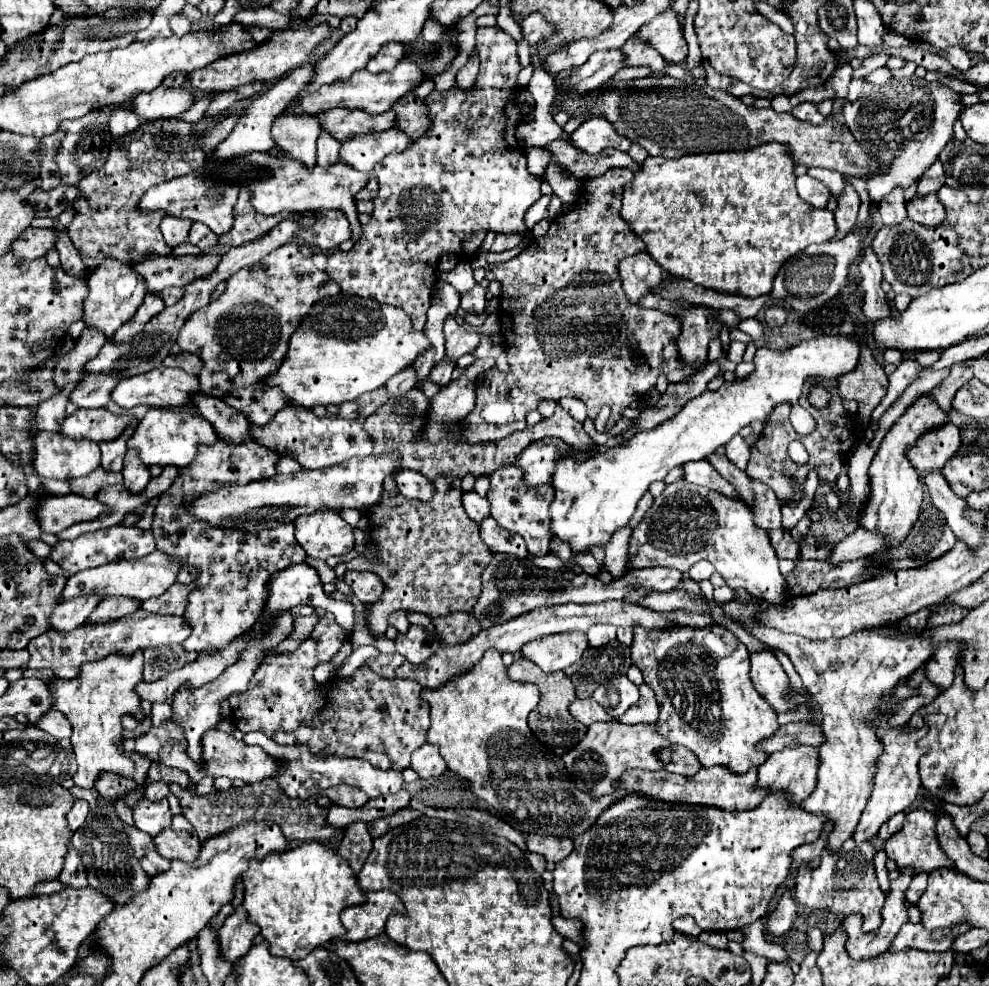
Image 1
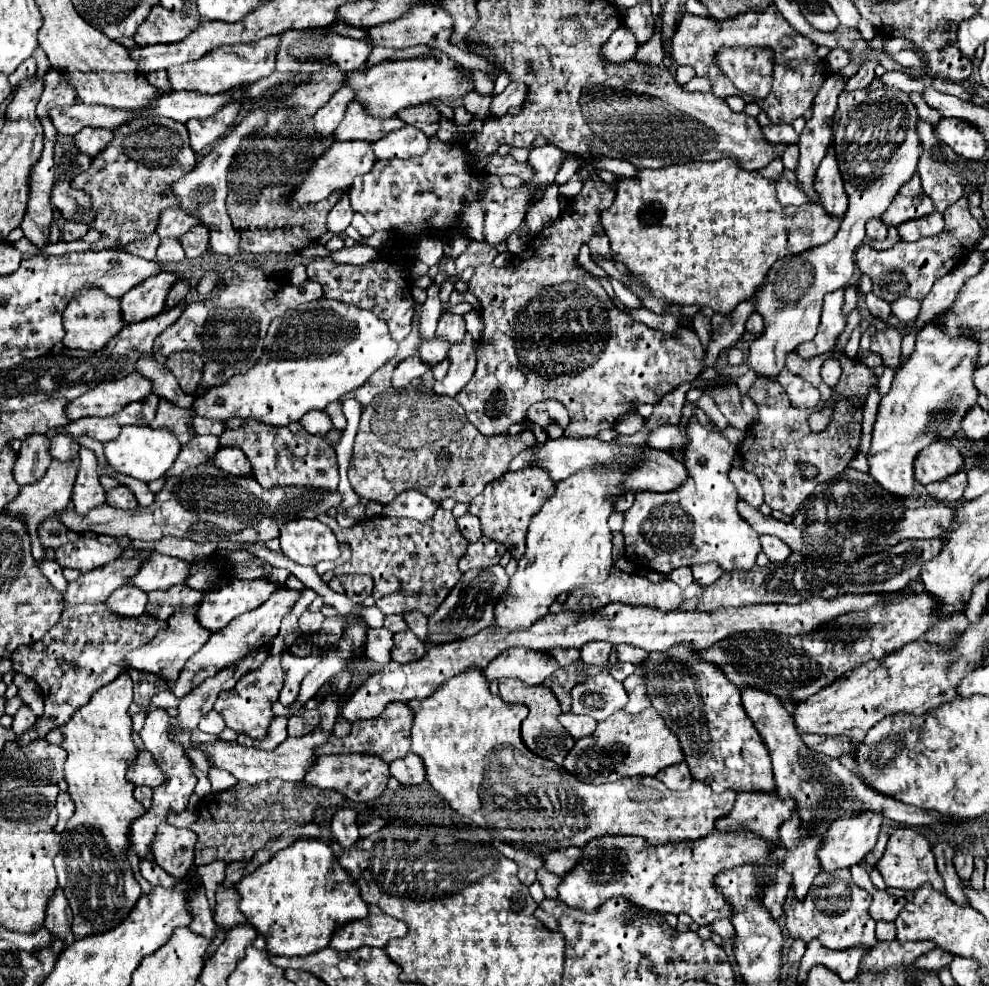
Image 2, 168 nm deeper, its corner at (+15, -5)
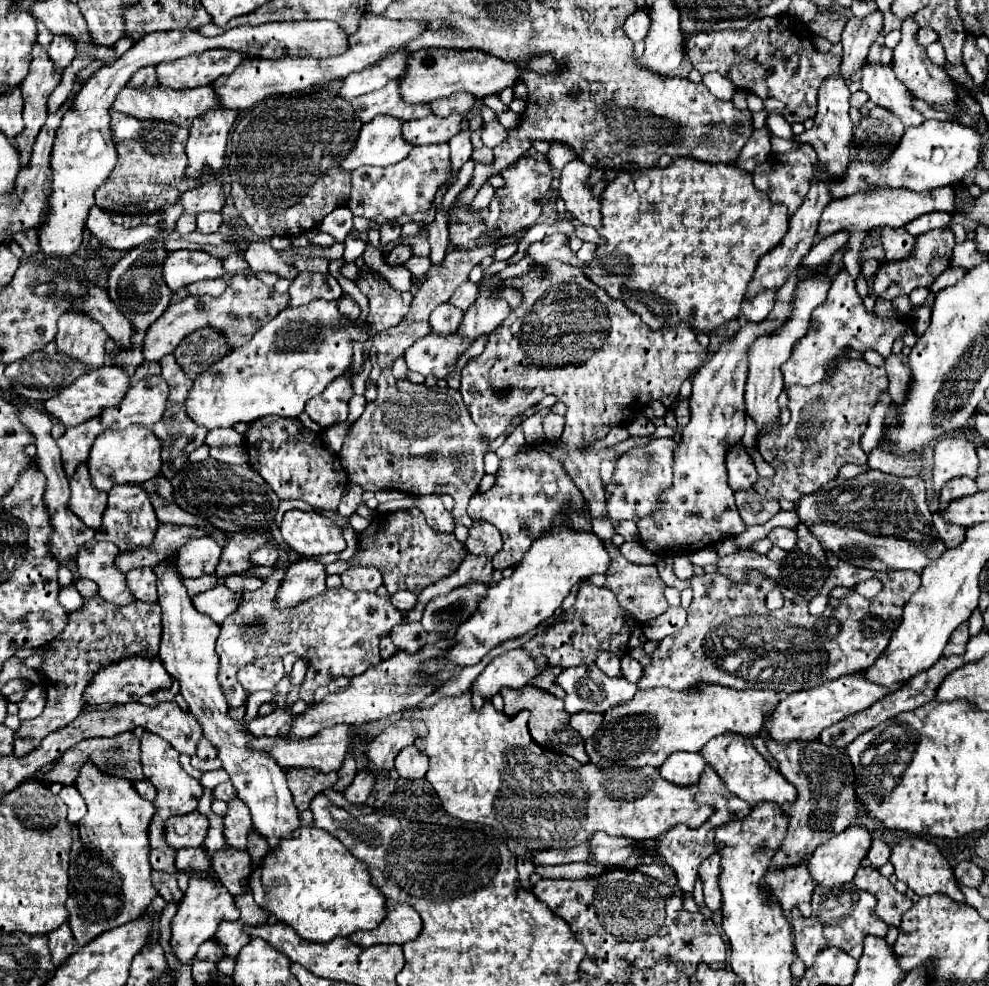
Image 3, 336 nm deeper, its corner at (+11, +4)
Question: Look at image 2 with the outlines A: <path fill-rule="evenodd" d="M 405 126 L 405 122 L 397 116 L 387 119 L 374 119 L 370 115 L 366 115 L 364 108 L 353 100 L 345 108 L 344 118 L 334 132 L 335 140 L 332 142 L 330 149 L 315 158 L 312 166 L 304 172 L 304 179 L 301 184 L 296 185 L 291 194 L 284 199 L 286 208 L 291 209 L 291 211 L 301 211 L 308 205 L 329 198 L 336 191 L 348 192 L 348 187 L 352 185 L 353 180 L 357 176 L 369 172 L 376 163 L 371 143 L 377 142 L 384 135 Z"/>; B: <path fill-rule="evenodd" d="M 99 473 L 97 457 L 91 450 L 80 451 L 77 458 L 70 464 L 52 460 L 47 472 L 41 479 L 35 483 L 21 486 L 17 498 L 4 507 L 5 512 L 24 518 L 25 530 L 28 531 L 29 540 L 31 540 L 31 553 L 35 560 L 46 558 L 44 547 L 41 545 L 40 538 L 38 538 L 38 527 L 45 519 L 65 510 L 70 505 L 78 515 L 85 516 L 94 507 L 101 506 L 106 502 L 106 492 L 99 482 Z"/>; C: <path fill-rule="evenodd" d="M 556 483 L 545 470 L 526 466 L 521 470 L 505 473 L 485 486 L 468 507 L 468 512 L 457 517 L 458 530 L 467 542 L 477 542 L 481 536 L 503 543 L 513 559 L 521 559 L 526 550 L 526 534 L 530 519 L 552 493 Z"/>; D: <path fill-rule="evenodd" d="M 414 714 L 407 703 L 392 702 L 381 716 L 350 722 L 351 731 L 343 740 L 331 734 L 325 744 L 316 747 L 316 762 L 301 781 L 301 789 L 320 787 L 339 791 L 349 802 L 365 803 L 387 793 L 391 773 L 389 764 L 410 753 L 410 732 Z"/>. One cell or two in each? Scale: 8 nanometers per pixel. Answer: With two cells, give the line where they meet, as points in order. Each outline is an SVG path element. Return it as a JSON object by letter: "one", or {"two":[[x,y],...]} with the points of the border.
{"A":{"two":[[335,140],[361,140],[370,144]]},"B":{"two":[[77,456],[78,466],[70,496],[71,504]]},"C":{"two":[[468,512],[472,512],[479,519],[482,535]]},"D":{"two":[[316,755],[373,753],[388,764]]}}

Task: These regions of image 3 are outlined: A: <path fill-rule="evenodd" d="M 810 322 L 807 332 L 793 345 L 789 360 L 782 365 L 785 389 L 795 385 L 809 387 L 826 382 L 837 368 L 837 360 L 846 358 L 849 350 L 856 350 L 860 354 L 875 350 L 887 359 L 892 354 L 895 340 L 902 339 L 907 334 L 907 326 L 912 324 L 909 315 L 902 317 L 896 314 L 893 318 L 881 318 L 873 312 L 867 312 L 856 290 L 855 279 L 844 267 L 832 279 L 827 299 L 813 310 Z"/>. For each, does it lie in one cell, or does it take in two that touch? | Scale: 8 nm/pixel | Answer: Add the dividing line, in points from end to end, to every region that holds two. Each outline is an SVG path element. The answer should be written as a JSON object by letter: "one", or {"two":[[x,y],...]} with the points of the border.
{"A":"one"}

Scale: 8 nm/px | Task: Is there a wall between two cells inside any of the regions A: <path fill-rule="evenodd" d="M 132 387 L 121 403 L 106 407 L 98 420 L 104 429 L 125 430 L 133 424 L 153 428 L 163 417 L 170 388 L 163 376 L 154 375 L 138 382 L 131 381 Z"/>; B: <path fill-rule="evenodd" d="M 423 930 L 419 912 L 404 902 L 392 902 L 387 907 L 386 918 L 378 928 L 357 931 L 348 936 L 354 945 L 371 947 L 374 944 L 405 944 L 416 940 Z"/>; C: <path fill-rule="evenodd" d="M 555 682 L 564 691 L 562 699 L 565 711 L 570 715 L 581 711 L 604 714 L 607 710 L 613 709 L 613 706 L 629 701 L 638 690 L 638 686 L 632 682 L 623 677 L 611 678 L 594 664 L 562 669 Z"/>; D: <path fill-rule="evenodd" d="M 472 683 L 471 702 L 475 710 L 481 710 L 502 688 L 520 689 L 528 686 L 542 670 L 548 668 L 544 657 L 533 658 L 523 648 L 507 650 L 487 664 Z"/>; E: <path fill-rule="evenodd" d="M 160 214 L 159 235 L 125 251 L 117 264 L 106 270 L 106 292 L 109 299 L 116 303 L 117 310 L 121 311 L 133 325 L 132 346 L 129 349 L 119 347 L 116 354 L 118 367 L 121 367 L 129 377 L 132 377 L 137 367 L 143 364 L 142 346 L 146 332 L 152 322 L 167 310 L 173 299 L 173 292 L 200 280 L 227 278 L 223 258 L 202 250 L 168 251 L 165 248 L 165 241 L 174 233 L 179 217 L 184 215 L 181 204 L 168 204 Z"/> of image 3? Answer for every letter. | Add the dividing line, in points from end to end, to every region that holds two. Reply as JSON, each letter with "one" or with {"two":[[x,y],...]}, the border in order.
{"A":"one","B":"one","C":"one","D":"one","E":{"two":[[168,251],[161,263],[161,272],[165,283],[174,290]]}}

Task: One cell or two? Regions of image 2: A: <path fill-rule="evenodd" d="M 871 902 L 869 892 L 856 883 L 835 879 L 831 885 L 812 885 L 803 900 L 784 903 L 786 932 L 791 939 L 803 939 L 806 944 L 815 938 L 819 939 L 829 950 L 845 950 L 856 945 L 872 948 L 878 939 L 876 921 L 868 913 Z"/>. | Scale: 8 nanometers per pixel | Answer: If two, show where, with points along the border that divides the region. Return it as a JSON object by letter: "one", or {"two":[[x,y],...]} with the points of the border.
{"A":"one"}

